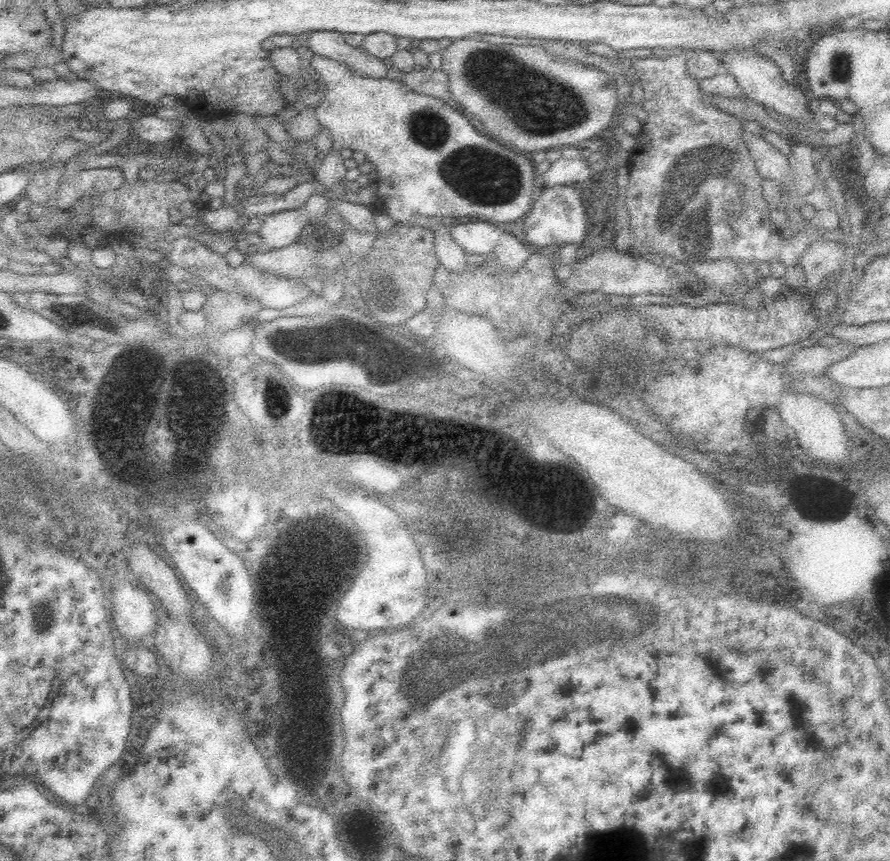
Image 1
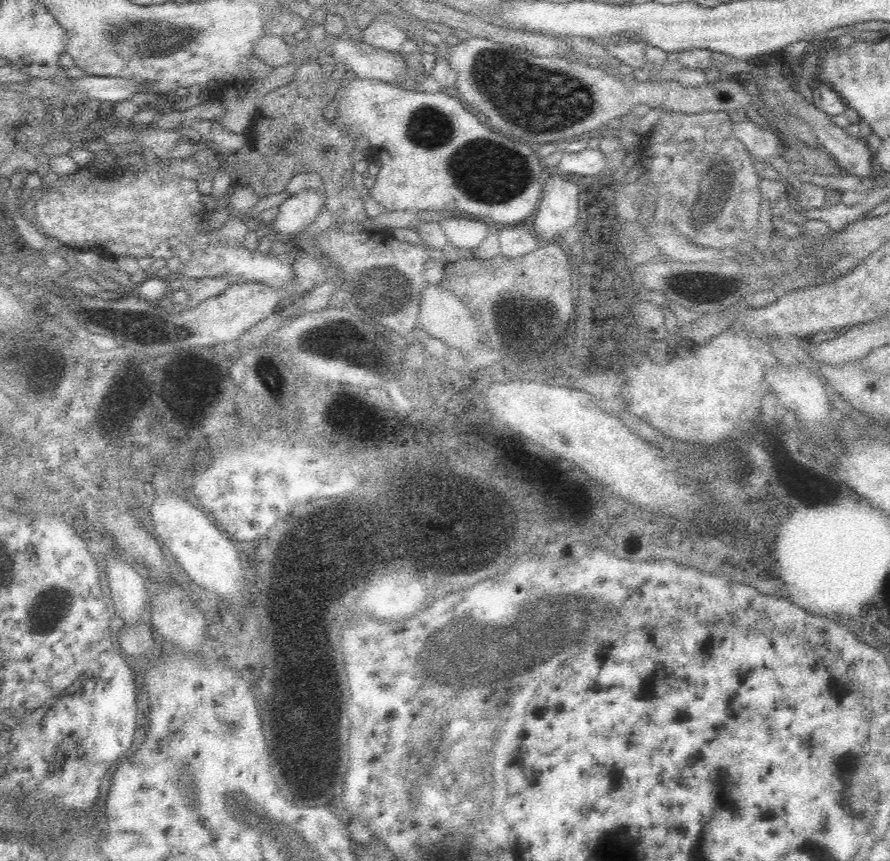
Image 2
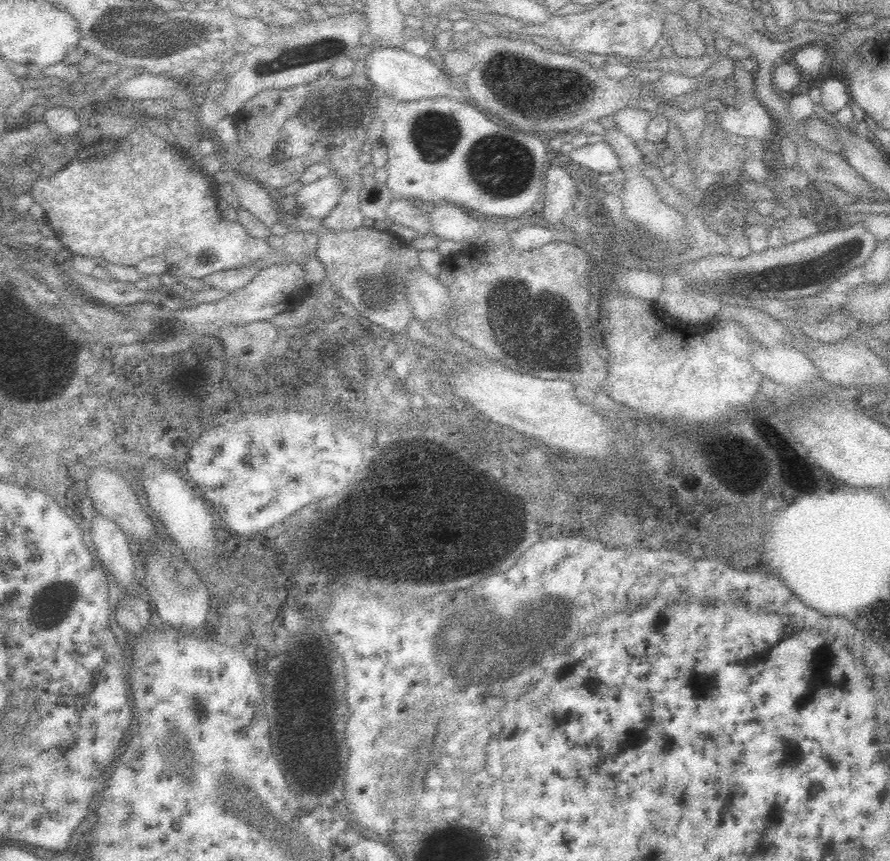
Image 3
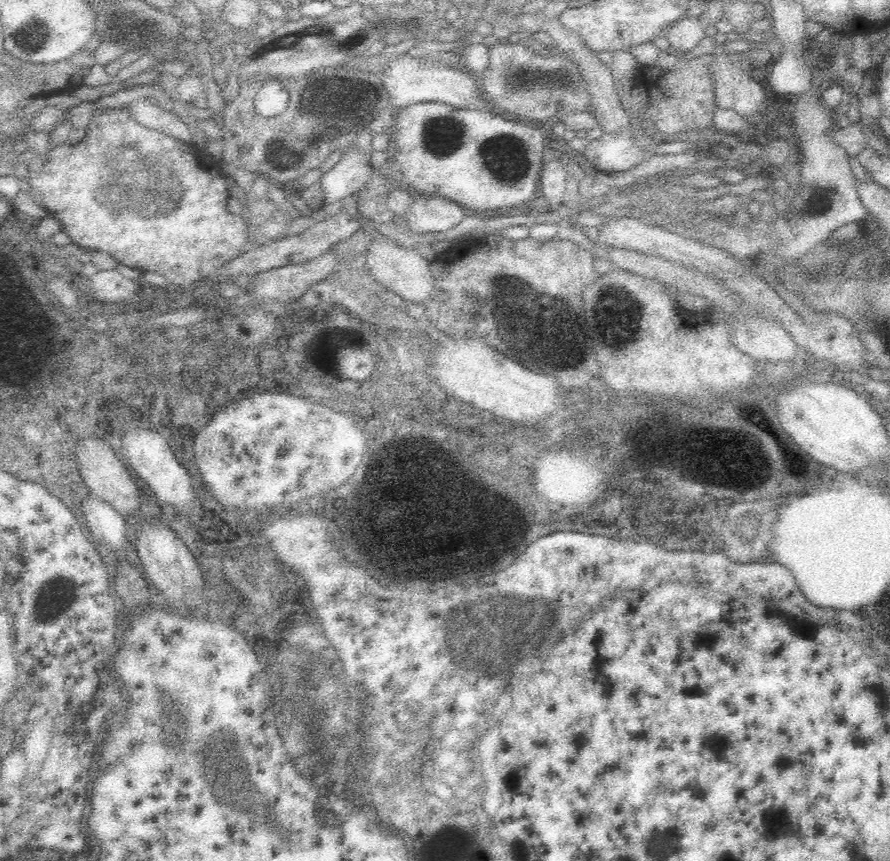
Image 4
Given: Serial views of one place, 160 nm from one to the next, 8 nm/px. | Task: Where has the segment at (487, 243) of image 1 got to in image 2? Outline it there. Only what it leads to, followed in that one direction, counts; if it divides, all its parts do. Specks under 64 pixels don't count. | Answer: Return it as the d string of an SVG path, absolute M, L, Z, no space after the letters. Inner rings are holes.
M446 218L440 222L448 240L458 246L470 246L474 250L486 236L484 221L468 220L468 218Z

